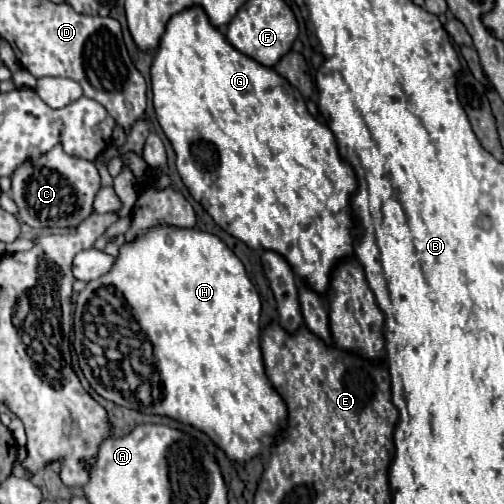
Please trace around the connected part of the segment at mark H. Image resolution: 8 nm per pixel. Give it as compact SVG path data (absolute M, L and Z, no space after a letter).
M156 224L148 228L142 236L136 236L132 242L124 242L118 250L118 256L110 272L106 272L96 280L90 280L76 298L74 352L78 356L78 366L82 374L86 376L88 384L96 394L124 408L132 408L144 414L170 416L174 420L190 424L206 432L228 454L228 458L236 462L246 462L264 448L270 448L278 430L286 424L286 406L264 374L264 362L260 352L260 296L254 284L250 282L240 258L218 236L210 232L194 228L178 228L170 224Z

